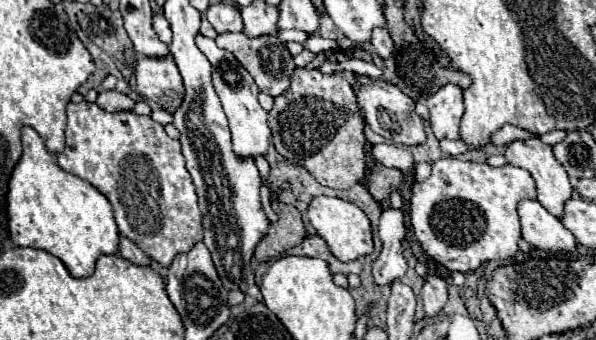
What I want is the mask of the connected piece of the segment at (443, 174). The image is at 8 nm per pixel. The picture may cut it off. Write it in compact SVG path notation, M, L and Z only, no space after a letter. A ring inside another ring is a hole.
M457 158L437 160L431 176L415 182L411 188L411 226L421 248L447 270L473 272L489 260L505 260L517 254L521 226L517 202L535 198L535 182L523 168L505 164L493 168L489 164L461 162Z

